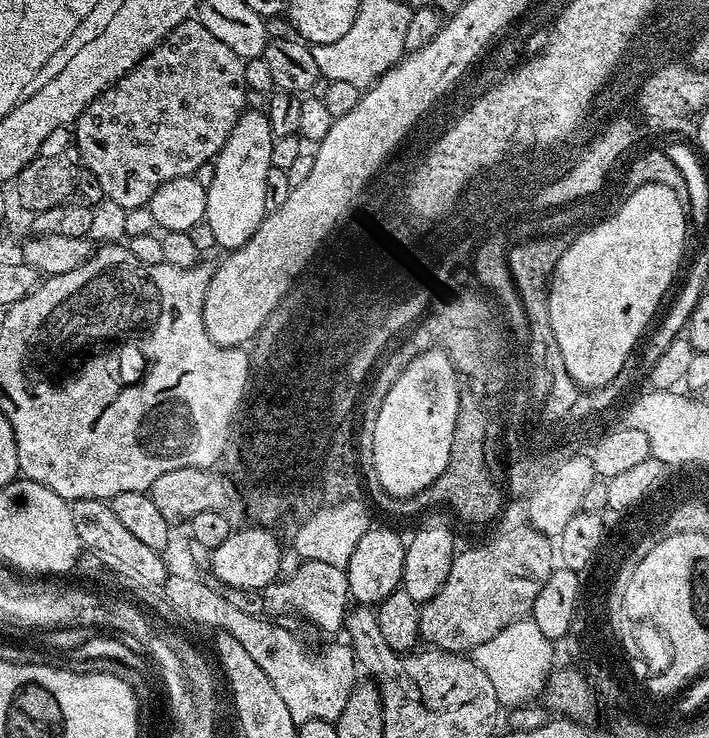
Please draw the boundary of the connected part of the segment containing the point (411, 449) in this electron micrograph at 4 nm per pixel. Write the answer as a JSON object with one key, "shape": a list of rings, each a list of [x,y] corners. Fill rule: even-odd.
{"shape":[[[435,347],[427,349],[423,352],[418,352],[413,357],[412,362],[404,367],[400,372],[400,377],[397,378],[396,384],[390,386],[389,394],[381,404],[380,418],[374,424],[374,470],[378,470],[380,475],[380,485],[386,491],[393,494],[407,494],[408,496],[417,496],[420,492],[429,491],[435,482],[436,476],[438,478],[444,476],[444,471],[450,458],[450,446],[452,445],[452,427],[456,425],[456,415],[460,409],[460,394],[458,387],[458,377],[456,375],[456,367],[450,362],[450,358],[444,355],[441,349]]]}

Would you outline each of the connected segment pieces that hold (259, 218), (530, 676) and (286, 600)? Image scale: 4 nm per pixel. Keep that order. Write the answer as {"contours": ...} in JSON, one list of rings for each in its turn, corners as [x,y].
{"contours":[[[[246,110],[238,118],[234,130],[230,130],[230,136],[216,156],[214,182],[210,182],[207,188],[208,201],[204,219],[207,220],[210,230],[214,230],[214,238],[221,249],[241,248],[264,221],[266,174],[272,167],[273,141],[267,115],[263,111]]],[[[530,618],[510,622],[490,642],[482,642],[470,653],[470,659],[481,668],[494,685],[494,694],[498,694],[501,705],[511,710],[523,705],[531,705],[543,693],[548,678],[554,671],[552,664],[553,641],[538,630],[538,626]]],[[[312,560],[303,561],[298,565],[300,566],[288,578],[278,578],[261,591],[260,596],[265,608],[263,611],[267,615],[275,616],[274,614],[294,610],[326,632],[338,631],[346,616],[346,606],[350,604],[347,571]]]]}

